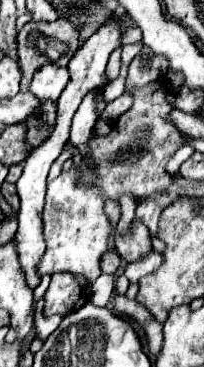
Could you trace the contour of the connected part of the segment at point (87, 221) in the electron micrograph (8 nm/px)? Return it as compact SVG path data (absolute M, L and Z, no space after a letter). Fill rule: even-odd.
M161 82L133 90L133 108L115 122L109 136L93 136L89 142L95 172L83 164L83 170L71 168L47 184L47 200L43 210L47 252L41 260L41 274L71 272L85 276L89 282L97 280L101 274L99 260L107 252L111 232L109 220L103 212L105 198L119 200L121 194L131 192L139 200L141 196L153 194L175 180L175 176L165 172L165 164L183 146L183 134L171 122L167 122L165 116L171 110L173 106L167 102ZM75 178L81 178L83 184L77 186Z

